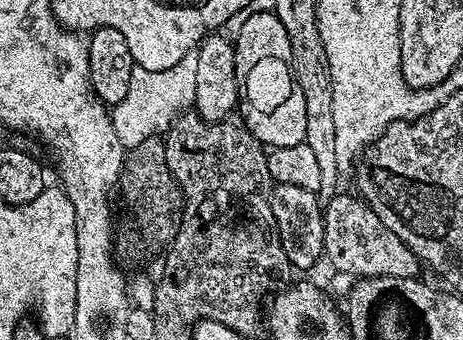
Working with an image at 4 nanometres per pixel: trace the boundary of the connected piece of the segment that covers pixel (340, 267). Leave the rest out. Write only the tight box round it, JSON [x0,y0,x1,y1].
[324,194,420,278]

